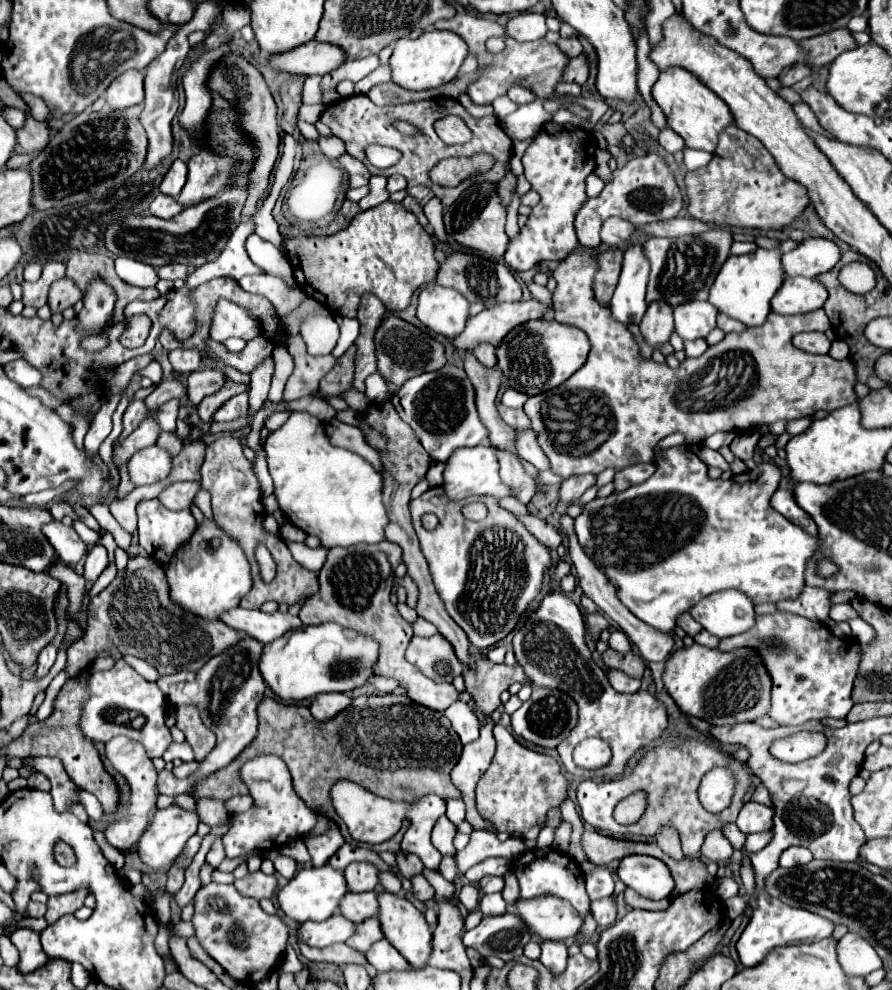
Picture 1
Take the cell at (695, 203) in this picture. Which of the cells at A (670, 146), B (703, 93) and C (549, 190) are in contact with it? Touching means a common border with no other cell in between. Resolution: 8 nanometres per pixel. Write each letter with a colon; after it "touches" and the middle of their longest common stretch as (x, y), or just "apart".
A: apart
B: touches (718, 136)
C: apart

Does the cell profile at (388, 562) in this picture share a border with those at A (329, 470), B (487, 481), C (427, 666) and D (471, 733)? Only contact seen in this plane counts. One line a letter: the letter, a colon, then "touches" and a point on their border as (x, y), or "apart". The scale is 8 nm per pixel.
A: touches (356, 543)
B: apart
C: touches (419, 669)
D: touches (451, 704)

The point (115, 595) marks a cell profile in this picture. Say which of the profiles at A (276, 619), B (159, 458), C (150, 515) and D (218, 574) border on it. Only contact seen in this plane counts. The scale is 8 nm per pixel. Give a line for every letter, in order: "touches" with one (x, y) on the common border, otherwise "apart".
A: touches (231, 627)
B: apart
C: touches (155, 562)
D: touches (180, 605)

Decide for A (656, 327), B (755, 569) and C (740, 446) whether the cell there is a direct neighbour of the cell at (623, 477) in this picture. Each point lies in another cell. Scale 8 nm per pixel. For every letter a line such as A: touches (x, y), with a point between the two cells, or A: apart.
A: apart
B: touches (639, 483)
C: apart

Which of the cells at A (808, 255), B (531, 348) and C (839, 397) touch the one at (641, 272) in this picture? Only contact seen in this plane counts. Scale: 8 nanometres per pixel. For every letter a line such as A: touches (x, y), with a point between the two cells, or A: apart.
A: apart
B: apart
C: touches (615, 318)

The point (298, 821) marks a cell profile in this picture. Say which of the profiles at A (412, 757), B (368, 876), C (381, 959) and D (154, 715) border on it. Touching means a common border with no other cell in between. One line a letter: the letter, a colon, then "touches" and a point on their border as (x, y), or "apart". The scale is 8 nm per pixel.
A: touches (289, 773)
B: apart
C: apart
D: apart

